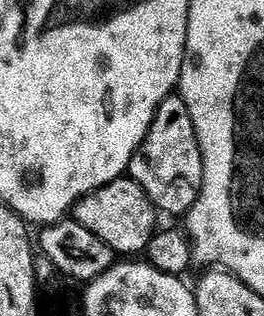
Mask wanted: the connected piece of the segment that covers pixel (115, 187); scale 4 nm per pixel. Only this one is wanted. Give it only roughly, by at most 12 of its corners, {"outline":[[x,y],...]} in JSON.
{"outline":[[134,179],[89,193],[73,219],[119,257],[139,257],[157,208]]}

